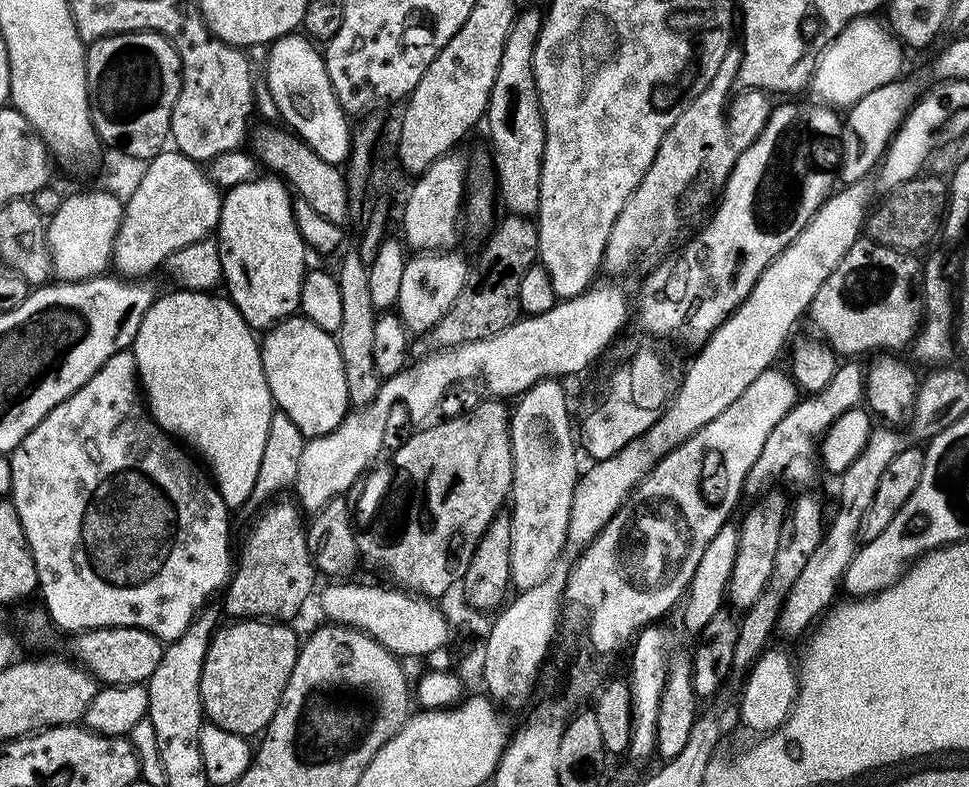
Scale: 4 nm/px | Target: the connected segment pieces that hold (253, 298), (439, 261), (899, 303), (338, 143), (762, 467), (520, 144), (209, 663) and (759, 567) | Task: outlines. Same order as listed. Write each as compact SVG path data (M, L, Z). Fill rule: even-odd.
M253 178L223 193L218 225L227 299L254 330L267 330L300 307L306 247L292 213L293 193L283 179Z
M428 250L423 254L409 255L404 262L402 286L398 290L398 302L396 303L396 312L403 322L404 328L414 336L429 333L433 326L449 312L450 306L457 300L458 294L462 294L462 286L468 281L469 271L469 261L464 261L456 250Z
M859 238L853 245L846 250L845 256L838 262L837 268L833 271L832 274L824 282L822 286L818 287L818 292L814 295L812 304L810 307L810 316L812 314L812 324L817 328L819 335L822 337L822 340L825 344L828 344L829 347L833 349L837 354L844 358L860 358L863 352L872 352L875 353L877 350L900 350L896 348L907 349L909 345L913 343L913 340L916 339L916 335L921 331L922 321L924 319L925 310L922 303L921 297L918 295L918 281L922 276L922 267L916 261L917 257L911 252L903 252L901 248L891 248L890 246L882 246L877 242L877 240L870 240L867 238Z
M304 34L274 40L268 49L268 61L262 73L272 95L269 96L271 103L277 106L279 119L285 120L284 124L319 158L337 166L343 165L352 150L354 128L348 125L350 117L330 86L330 74L326 74L321 49Z
M841 363L824 389L800 398L785 417L774 426L774 430L770 432L765 445L762 446L758 460L754 462L753 468L745 478L745 493L763 493L769 487L767 484L771 480L778 479L779 476L788 475L792 480L800 480L818 468L818 437L840 413L847 411L848 408L857 407L865 399L866 372L863 367L859 368L856 364L859 363Z
M521 11L508 31L506 46L502 50L502 62L494 78L494 90L490 90L486 125L488 140L492 143L491 167L496 178L498 200L505 204L507 211L514 216L535 217L540 211L540 183L542 182L542 162L544 161L544 119L540 109L538 90L534 82L532 59L536 39L540 37L541 13Z
M232 620L228 625L217 627L206 654L206 662L202 666L202 706L205 717L222 730L230 734L238 734L245 738L263 733L268 723L280 705L282 694L286 690L286 682L290 682L290 674L294 670L294 660L300 653L301 641L291 640L288 635L292 632L293 625L279 620ZM272 632L278 635L271 640Z
M771 492L761 495L757 499L761 500L741 520L738 520L736 557L726 595L729 601L732 599L733 609L747 610L750 606L754 606L754 602L758 602L758 594L766 590L770 574L774 570L774 554L778 554L778 538L786 515L786 500L784 504L783 498L778 493Z

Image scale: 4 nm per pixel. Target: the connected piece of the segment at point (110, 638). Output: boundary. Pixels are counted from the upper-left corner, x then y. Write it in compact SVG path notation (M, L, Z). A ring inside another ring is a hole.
M90 628L73 635L71 655L83 664L101 685L144 684L162 662L165 645L145 628Z

